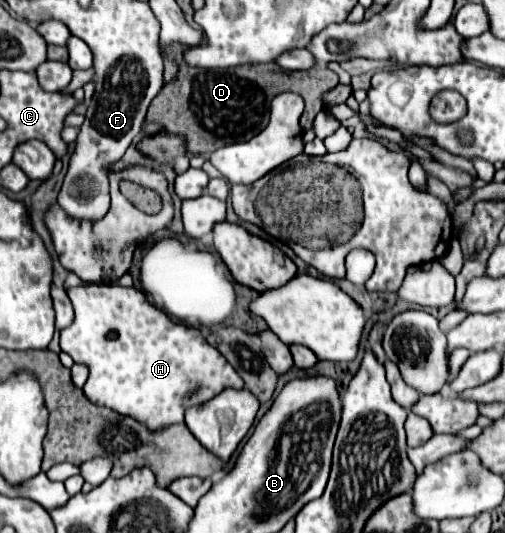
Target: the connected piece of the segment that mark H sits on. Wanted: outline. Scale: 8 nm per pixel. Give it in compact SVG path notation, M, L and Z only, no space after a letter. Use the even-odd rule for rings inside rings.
M83 284L69 288L67 296L75 308L75 320L71 326L61 330L61 350L67 352L77 364L89 368L89 378L83 392L89 400L93 400L93 404L113 408L113 412L121 412L123 416L133 416L133 420L145 424L145 428L161 432L161 428L169 428L169 424L181 424L183 412L189 406L207 402L225 388L243 388L241 376L221 356L221 352L217 352L217 348L207 344L199 328L173 322L165 312L149 304L143 292L123 288L119 284ZM109 332L117 332L117 338L111 340ZM193 388L197 388L197 394L189 400L187 392Z

